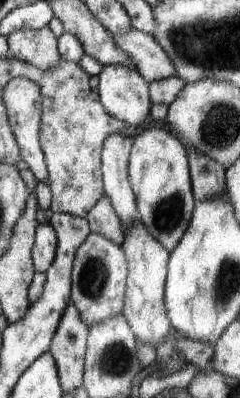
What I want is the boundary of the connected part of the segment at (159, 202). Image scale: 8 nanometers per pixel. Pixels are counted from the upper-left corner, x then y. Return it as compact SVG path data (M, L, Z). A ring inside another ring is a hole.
M142 128L132 141L129 183L135 194L140 222L171 254L189 228L195 200L188 157L181 142L163 128Z

